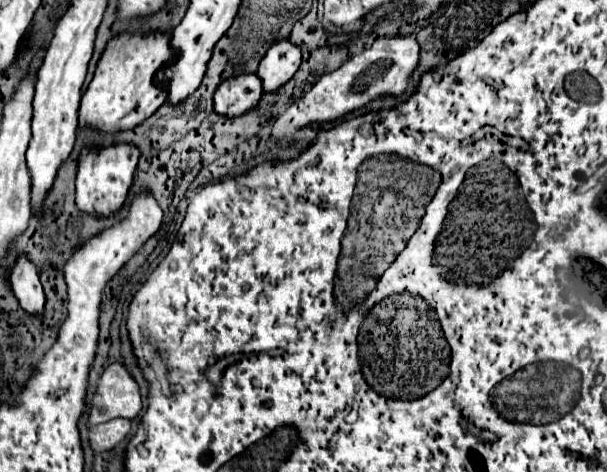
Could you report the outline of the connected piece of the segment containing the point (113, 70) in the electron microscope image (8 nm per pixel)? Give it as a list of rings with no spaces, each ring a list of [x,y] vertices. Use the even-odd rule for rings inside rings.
[[[121,34],[113,38],[97,64],[95,78],[81,98],[79,126],[97,130],[101,134],[135,130],[143,120],[151,118],[157,108],[167,100],[167,92],[163,92],[163,88],[157,88],[153,78],[155,72],[163,64],[167,64],[167,60],[175,58],[175,54],[177,52],[173,52],[167,34]]]

